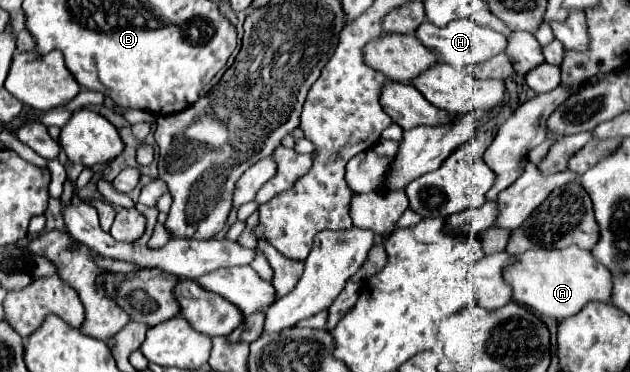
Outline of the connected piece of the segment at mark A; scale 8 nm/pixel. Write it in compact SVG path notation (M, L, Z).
M569 246L563 250L529 250L527 254L519 254L515 256L517 262L507 266L507 282L513 288L513 300L521 306L527 306L531 310L535 310L541 316L549 316L555 320L565 320L569 316L575 316L587 302L611 302L611 288L613 288L613 276L611 272L593 258L593 254L589 250L577 248L577 246Z

